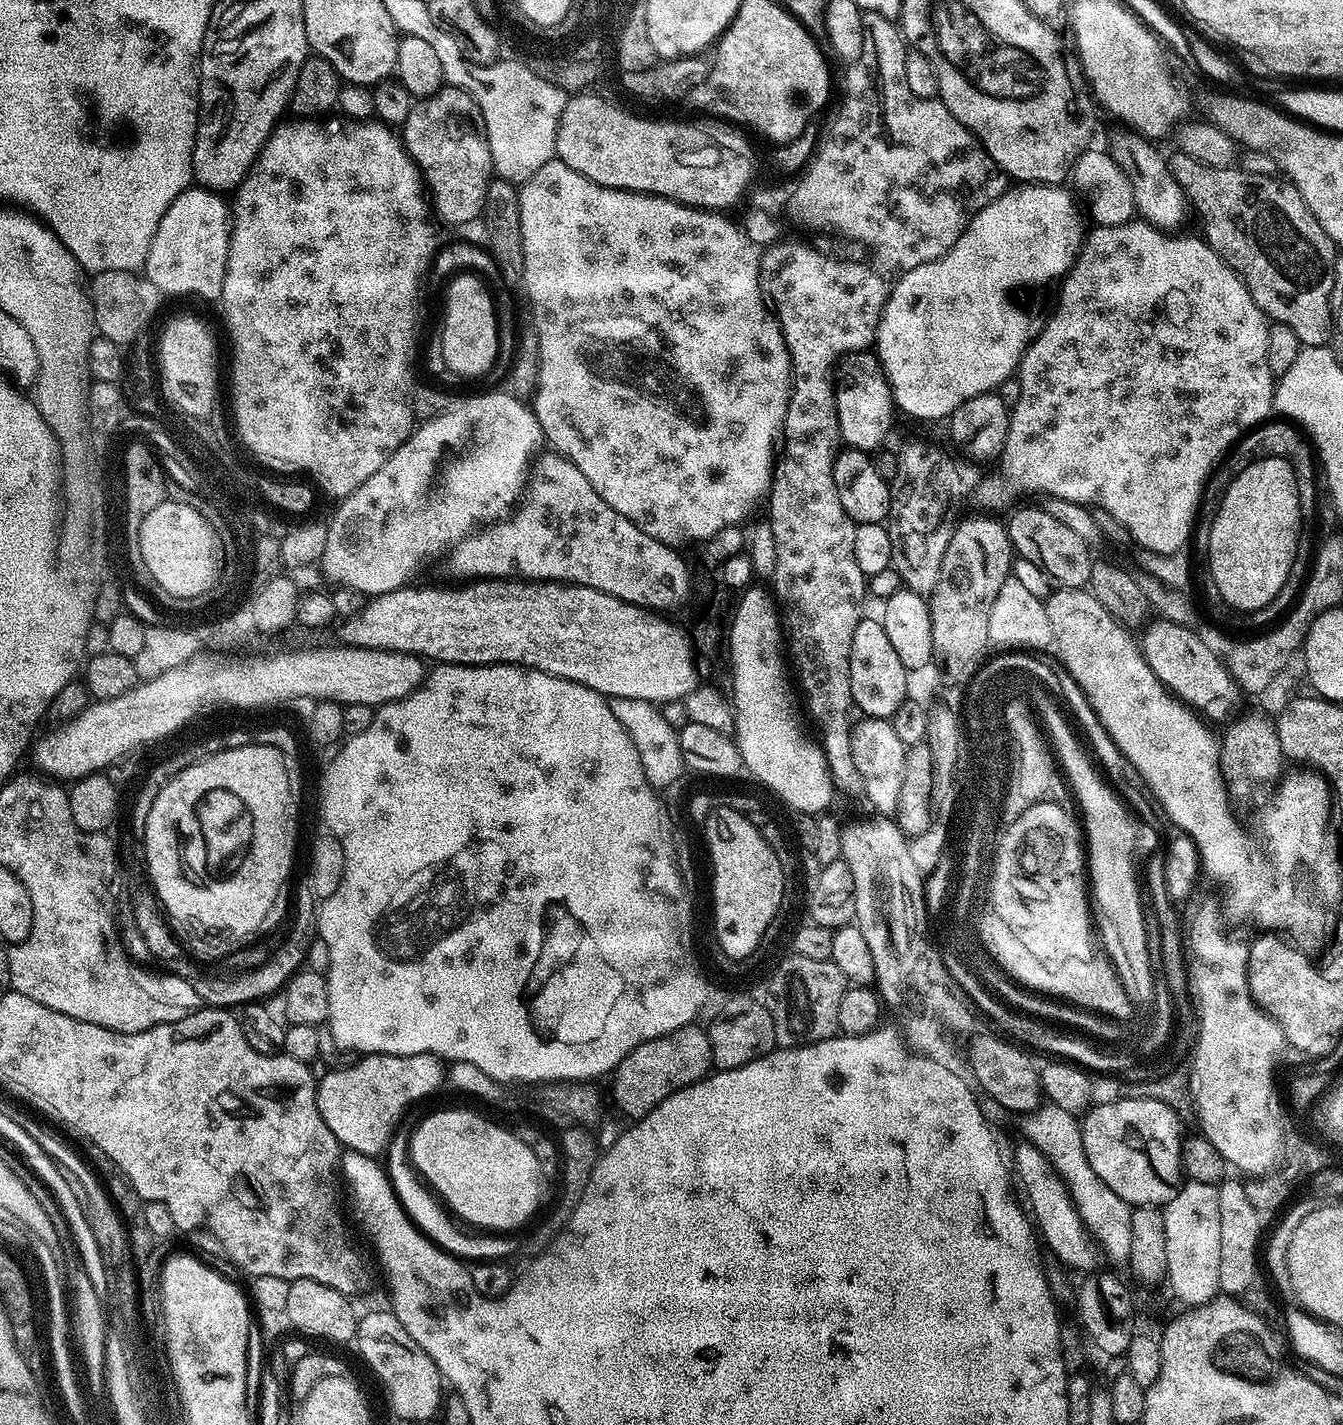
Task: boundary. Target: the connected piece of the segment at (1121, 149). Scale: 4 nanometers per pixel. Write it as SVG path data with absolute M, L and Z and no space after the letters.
M1124 134L1128 136L1120 136L1110 146L1110 153L1116 160L1118 166L1125 172L1133 186L1133 196L1136 202L1135 211L1139 213L1148 223L1155 225L1156 228L1165 230L1176 230L1180 223L1184 220L1184 208L1186 212L1186 201L1184 199L1184 191L1182 186L1178 186L1178 182L1174 178L1174 174L1168 168L1168 161L1165 153L1160 153L1156 146L1148 139L1134 135Z

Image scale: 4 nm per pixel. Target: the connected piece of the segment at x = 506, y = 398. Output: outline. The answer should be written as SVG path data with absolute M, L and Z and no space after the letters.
M511 391L508 392L488 392L485 396L472 396L465 404L463 401L457 408L450 410L450 414L442 414L433 420L423 421L408 437L406 443L398 446L398 450L394 450L394 454L390 454L390 458L386 458L386 462L382 462L382 467L375 474L370 474L370 478L366 478L366 482L362 482L362 486L358 486L358 490L354 490L349 496L343 497L337 503L340 505L337 506L336 513L332 516L332 524L327 525L328 537L322 559L322 567L324 566L325 572L330 577L337 580L335 581L337 585L353 588L365 594L393 592L405 587L409 582L415 581L412 579L431 560L446 555L448 551L449 555L453 549L468 540L481 526L492 526L513 515L514 509L521 503L522 497L529 487L530 469L538 456L536 451L542 446L545 447L546 441L544 431L541 430L540 424L536 421L536 413L525 401L524 404L520 401L523 399L519 395L513 394Z

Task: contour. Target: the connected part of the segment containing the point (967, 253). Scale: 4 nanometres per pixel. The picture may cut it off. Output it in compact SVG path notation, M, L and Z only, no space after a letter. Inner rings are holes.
M1021 183L1019 186L1009 187L1007 192L1002 193L998 198L994 198L994 202L990 202L990 206L986 206L981 210L973 218L972 221L968 223L966 226L966 230L961 234L958 238L958 242L954 242L954 246L950 246L950 250L942 257L942 258L934 258L930 262L926 262L922 266L918 266L914 270L910 270L909 272L903 273L893 283L891 292L888 293L888 301L886 302L886 306L884 307L884 312L880 315L880 324L876 327L876 343L874 345L874 353L877 359L880 362L880 367L884 373L885 379L888 380L888 384L892 390L892 399L895 401L895 407L905 412L908 416L913 416L916 420L944 420L947 421L954 410L958 410L958 406L962 406L962 402L966 402L970 398L974 398L978 394L982 394L983 392L996 392L997 388L1005 379L1011 377L1013 373L1019 369L1020 360L1024 356L1024 351L1028 349L1028 345L1032 343L1032 337L1038 328L1038 320L1036 324L1036 308L1032 303L1036 300L1036 291L1039 288L1044 288L1047 286L1051 280L1059 281L1061 278L1068 275L1068 272L1072 268L1072 263L1076 261L1076 255L1080 253L1080 245L1084 242L1084 237L1086 235L1086 227L1084 228L1084 224L1080 221L1080 216L1076 213L1076 204L1072 201L1072 196L1067 192L1067 187L1064 186L1053 186L1051 184L1026 184Z

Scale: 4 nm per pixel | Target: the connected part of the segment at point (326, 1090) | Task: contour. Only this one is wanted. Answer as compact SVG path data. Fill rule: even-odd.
M364 1054L345 1068L336 1068L324 1077L321 1075L316 1086L316 1101L322 1122L330 1126L334 1138L338 1138L345 1149L376 1158L393 1139L392 1131L404 1107L430 1095L440 1080L442 1084L442 1061L438 1056Z

